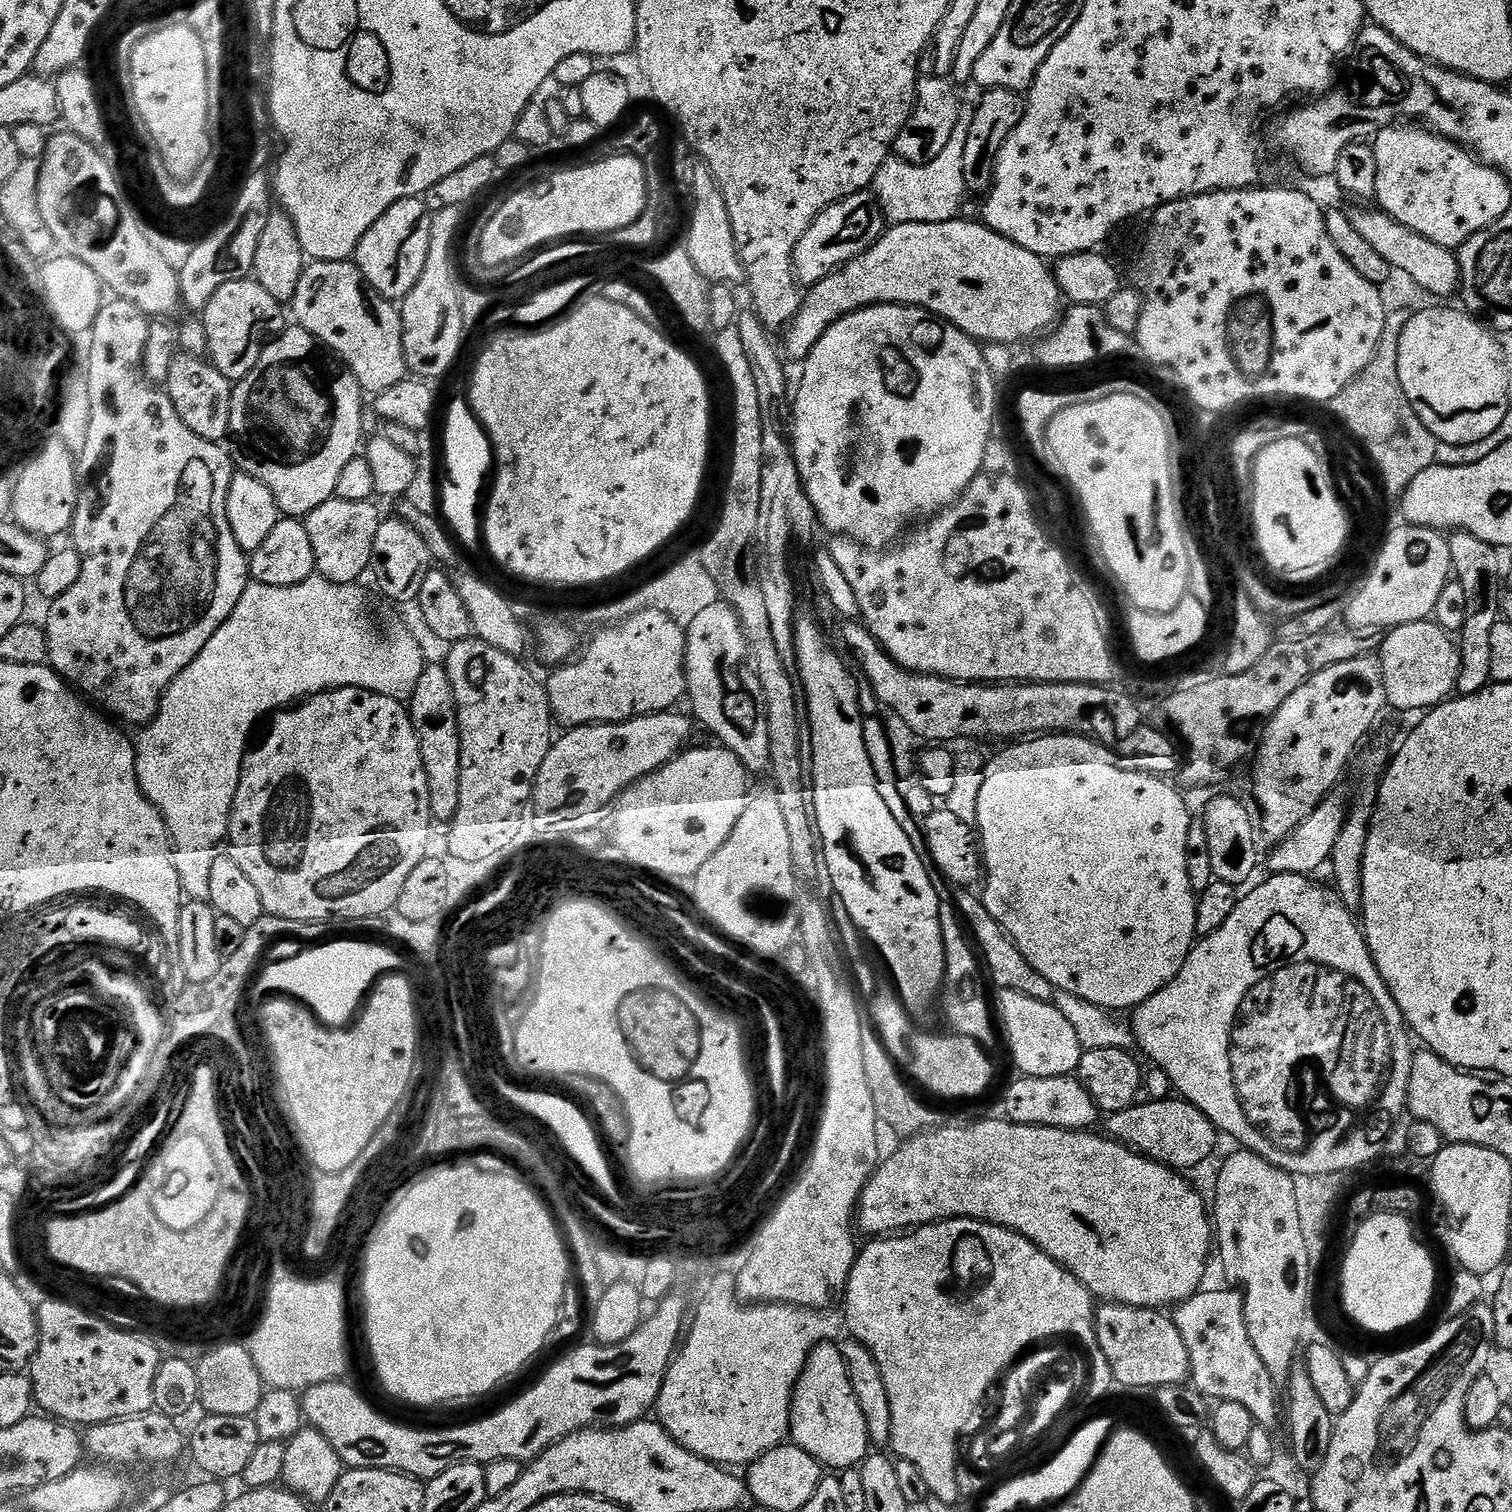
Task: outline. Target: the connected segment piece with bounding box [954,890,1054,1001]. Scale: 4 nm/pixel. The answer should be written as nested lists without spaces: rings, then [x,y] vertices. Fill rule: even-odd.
[[[968,890],[961,892],[964,893],[958,898],[955,897],[954,903],[959,915],[966,921],[970,932],[970,927],[972,927],[973,933],[971,932],[971,935],[974,937],[974,940],[974,935],[976,935],[977,941],[975,940],[975,943],[978,945],[978,952],[982,957],[983,967],[984,964],[988,967],[988,972],[992,975],[993,982],[996,983],[995,987],[997,989],[1018,990],[1018,994],[1026,994],[1026,998],[1051,1001],[1054,996],[1052,983],[1046,978],[1042,978],[1042,974],[1038,974],[1038,970],[1034,970],[1034,966],[1030,966],[1030,962],[1018,950],[1016,943],[1009,938],[1004,927],[992,917],[990,910],[986,910],[983,899],[979,895],[971,896],[968,893],[971,891]],[[978,943],[980,943],[980,948]]]

